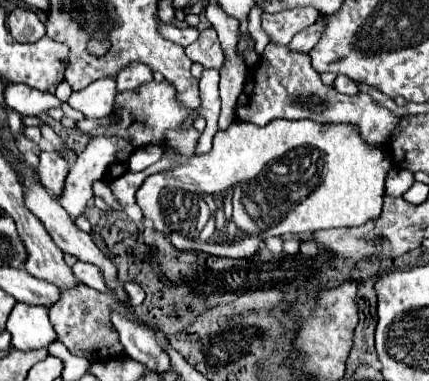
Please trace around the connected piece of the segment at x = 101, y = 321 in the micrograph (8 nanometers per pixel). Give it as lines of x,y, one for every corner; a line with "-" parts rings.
77,283
71,289
63,289
57,303
49,307
51,323
59,335
59,341
73,353
83,355
91,361
103,361
103,359
121,359
125,357
125,349
119,341
119,333
115,325
111,323
113,313
125,313
127,307
123,307
113,295
99,293
83,283

